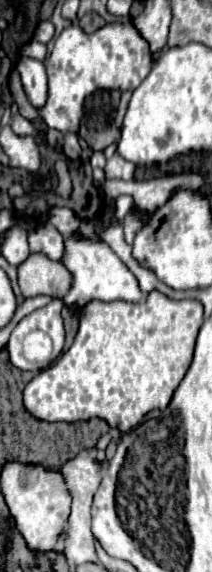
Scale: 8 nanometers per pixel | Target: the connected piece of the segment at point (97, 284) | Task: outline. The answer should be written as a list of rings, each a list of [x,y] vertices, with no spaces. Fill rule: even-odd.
[[[82,221],[80,233],[66,239],[66,255],[64,265],[74,277],[74,289],[70,289],[64,297],[64,303],[74,309],[82,309],[88,301],[142,301],[144,293],[138,287],[136,277],[130,269],[118,259],[118,255],[102,241],[98,241],[92,221]]]

